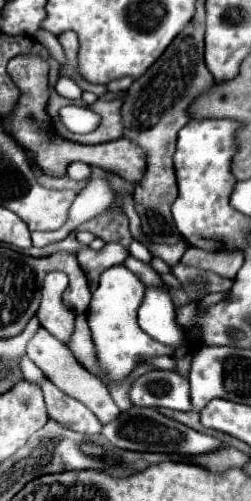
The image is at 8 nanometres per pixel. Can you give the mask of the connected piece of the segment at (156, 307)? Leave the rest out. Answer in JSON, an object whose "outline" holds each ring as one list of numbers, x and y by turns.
{"outline":[[147,287,143,303,139,307,139,327,159,343,175,347,173,359,181,375,189,373,191,351,185,343,181,329,175,323,175,305,167,287]]}

